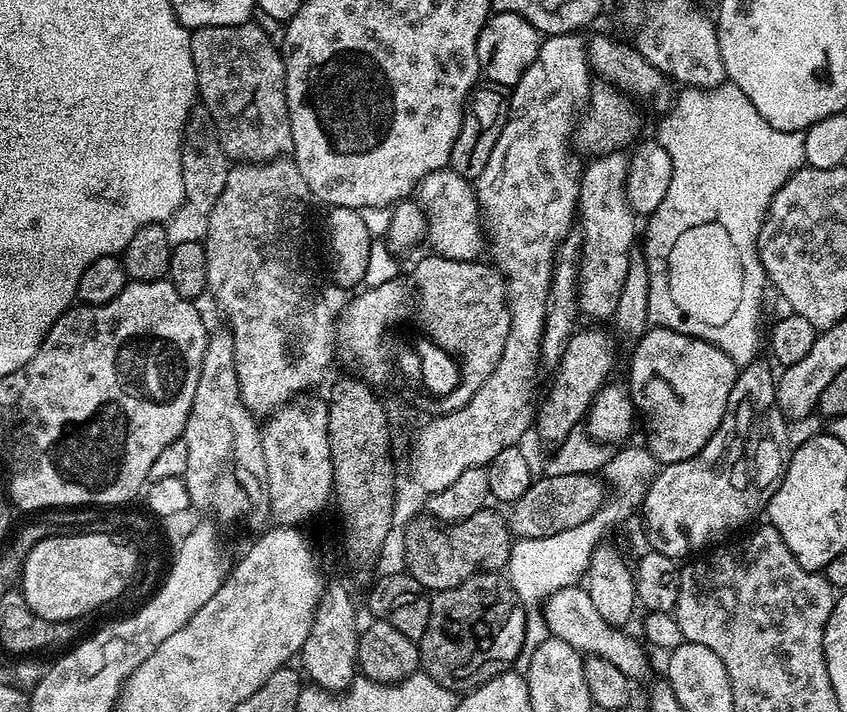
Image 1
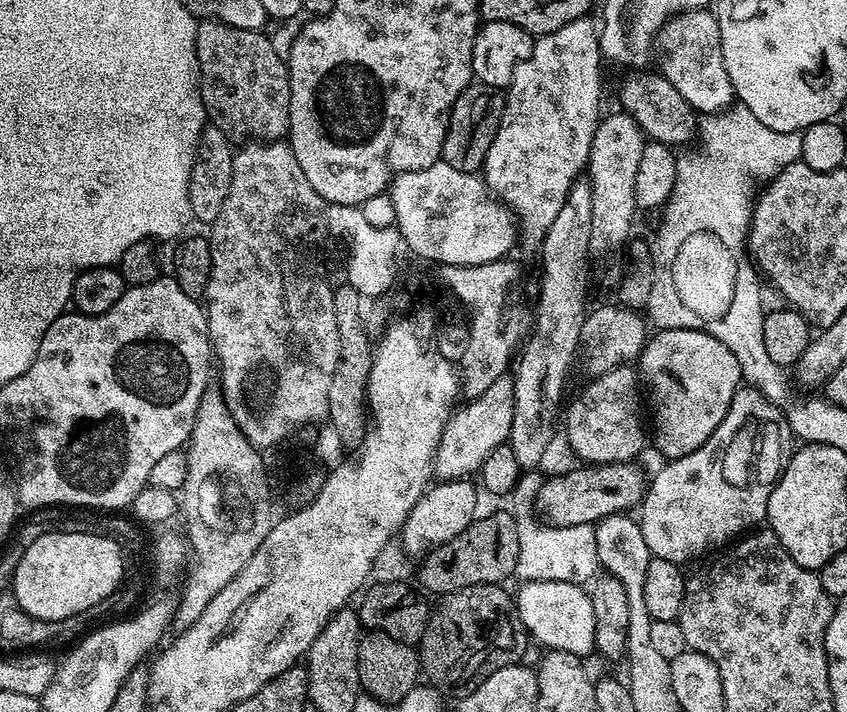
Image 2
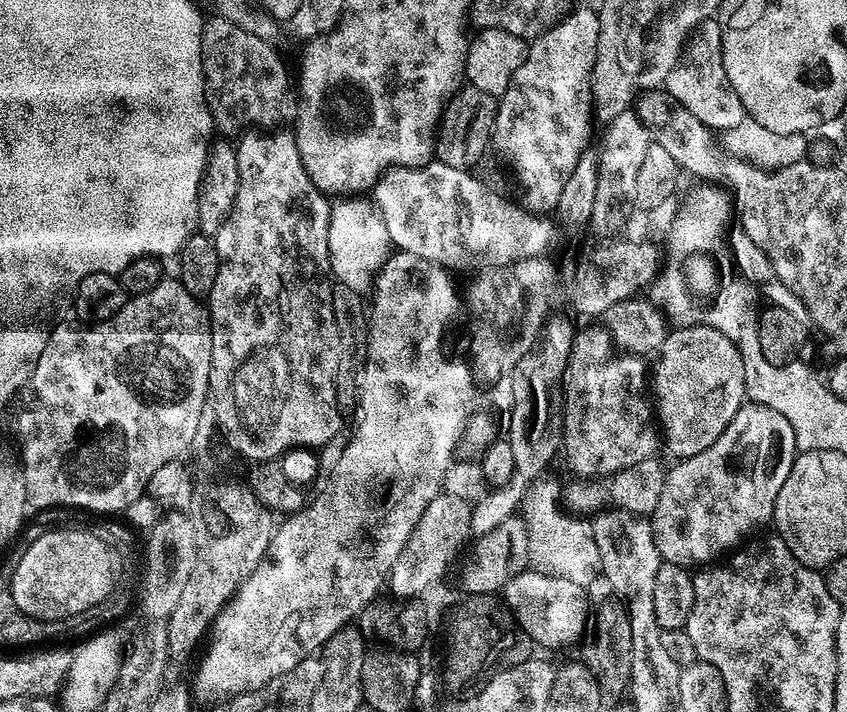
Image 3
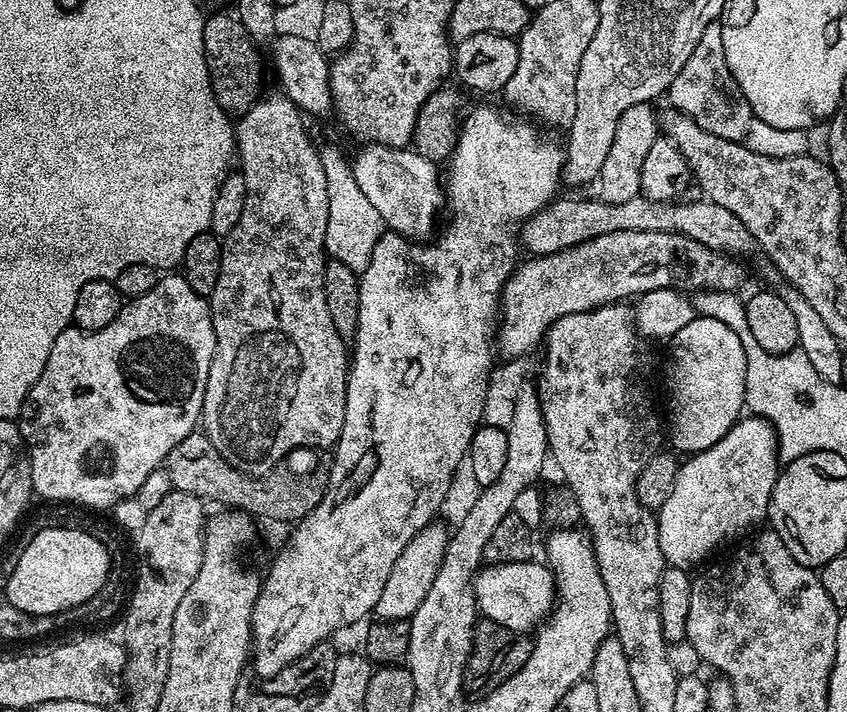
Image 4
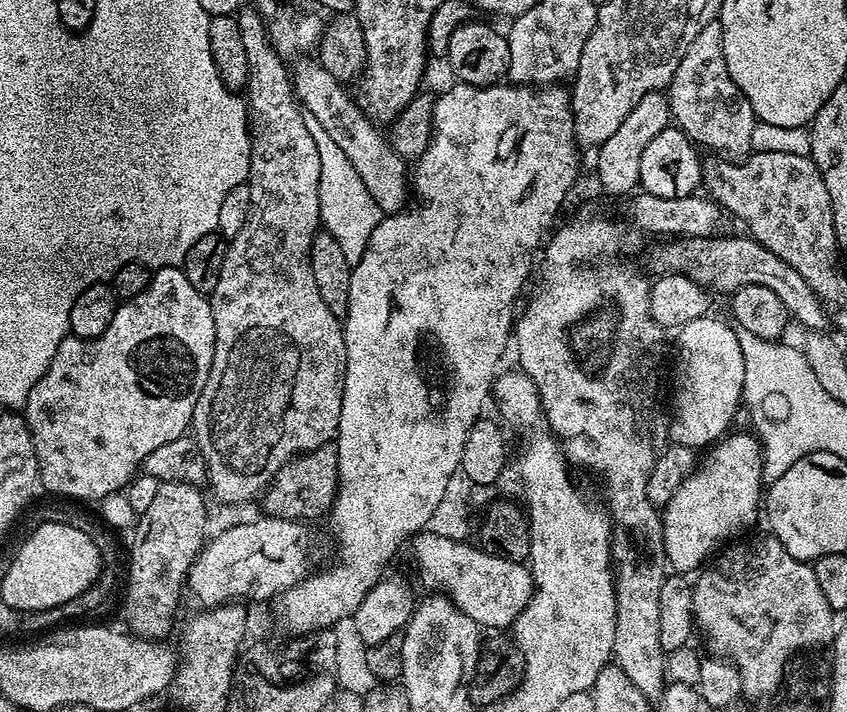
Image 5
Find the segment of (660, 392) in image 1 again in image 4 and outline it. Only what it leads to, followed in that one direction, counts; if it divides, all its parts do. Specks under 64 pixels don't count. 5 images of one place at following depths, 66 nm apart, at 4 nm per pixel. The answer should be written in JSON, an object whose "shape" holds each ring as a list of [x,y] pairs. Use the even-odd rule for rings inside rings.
{"shape":[[[702,315],[671,336],[671,344],[672,381],[668,384],[668,396],[672,399],[671,447],[680,454],[695,454],[714,446],[745,411],[746,350],[726,322]]]}

